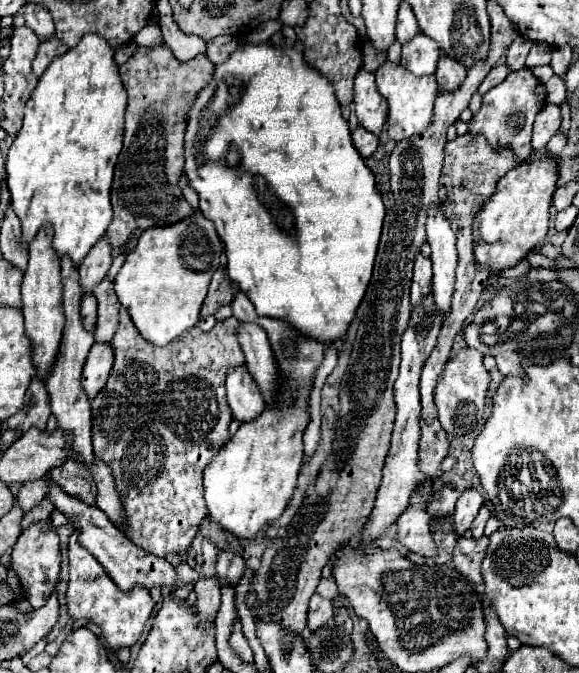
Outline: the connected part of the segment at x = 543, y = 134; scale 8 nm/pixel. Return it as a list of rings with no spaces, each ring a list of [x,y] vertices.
[[[547,104],[539,112],[539,120],[533,124],[533,150],[543,150],[545,144],[551,140],[551,136],[557,134],[559,124],[561,124],[559,106]]]

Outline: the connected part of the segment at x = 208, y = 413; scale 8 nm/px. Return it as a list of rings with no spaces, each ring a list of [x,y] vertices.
[[[125,308],[119,310],[119,326],[117,326],[117,332],[113,334],[113,340],[109,342],[111,348],[113,348],[113,354],[115,354],[115,362],[113,362],[113,368],[111,368],[111,374],[109,374],[109,380],[105,384],[105,388],[91,400],[91,412],[93,412],[93,452],[99,460],[103,460],[111,470],[113,470],[113,478],[115,478],[115,488],[119,492],[119,498],[121,498],[121,504],[123,504],[123,516],[125,516],[125,534],[127,538],[143,548],[147,554],[153,554],[153,556],[159,556],[159,558],[165,558],[169,552],[187,552],[199,532],[199,526],[201,522],[205,520],[205,502],[203,502],[203,470],[205,466],[213,460],[213,456],[225,446],[225,442],[229,442],[229,424],[231,424],[231,412],[229,412],[229,406],[227,406],[227,400],[225,400],[225,378],[229,374],[229,370],[235,370],[239,366],[245,364],[245,354],[239,346],[239,340],[237,340],[237,330],[239,330],[239,320],[235,316],[227,318],[227,320],[221,320],[217,322],[209,332],[203,332],[201,328],[193,328],[189,332],[185,332],[181,338],[175,338],[167,348],[157,348],[153,346],[151,342],[145,342],[131,318],[129,318],[129,312]]]

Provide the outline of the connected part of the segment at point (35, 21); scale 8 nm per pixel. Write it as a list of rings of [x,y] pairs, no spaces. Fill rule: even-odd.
[[[27,4],[25,6],[25,22],[31,30],[35,30],[37,38],[41,42],[45,42],[47,38],[55,36],[55,26],[53,26],[53,18],[49,14],[49,10],[45,10],[43,6],[35,6],[35,4]]]

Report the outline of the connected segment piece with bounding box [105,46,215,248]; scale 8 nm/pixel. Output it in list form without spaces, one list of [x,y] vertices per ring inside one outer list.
[[[137,46],[133,56],[119,66],[119,76],[129,100],[125,110],[123,150],[111,186],[113,222],[105,234],[113,248],[125,246],[135,230],[171,226],[195,214],[179,188],[179,176],[185,164],[183,138],[189,110],[203,86],[211,82],[213,70],[215,66],[205,54],[199,54],[189,62],[179,62],[167,46]]]

